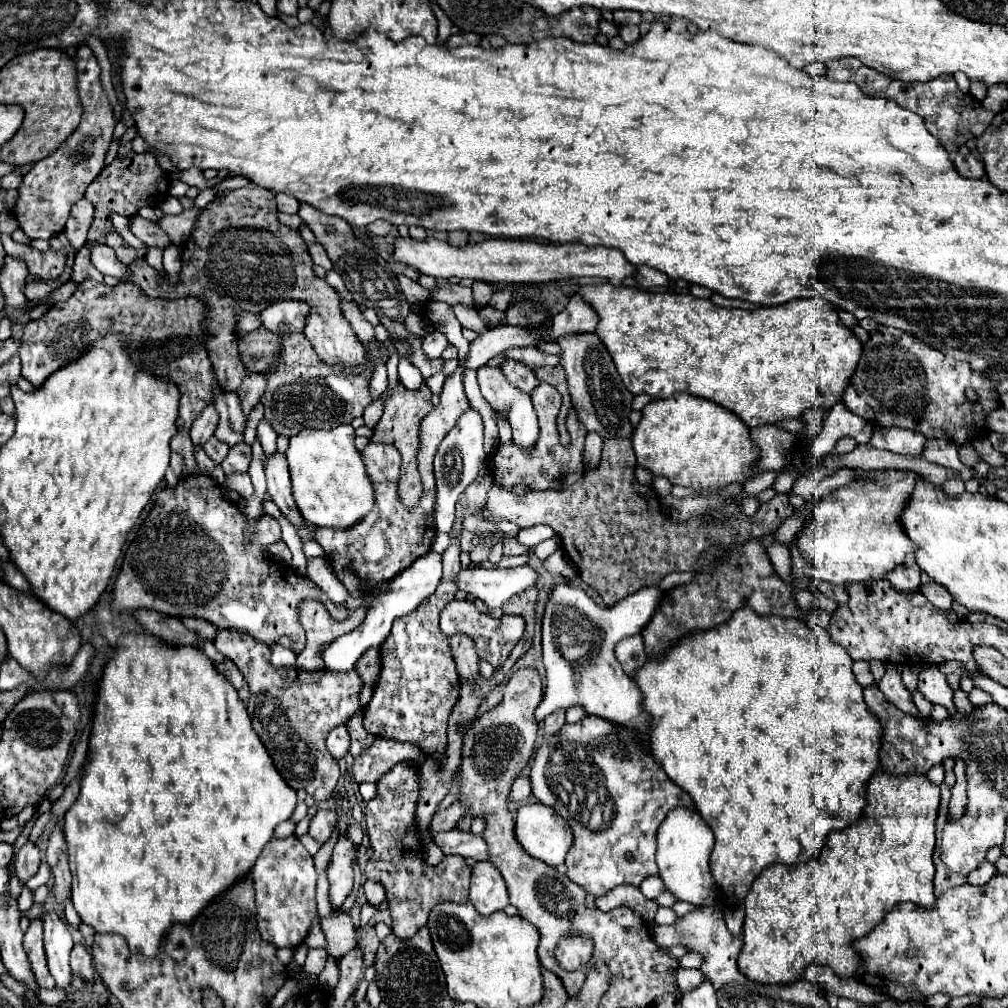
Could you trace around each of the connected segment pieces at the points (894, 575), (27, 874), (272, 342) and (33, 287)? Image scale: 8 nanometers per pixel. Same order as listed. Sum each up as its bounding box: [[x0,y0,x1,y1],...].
[[886,557,920,591],[14,841,42,883],[236,327,280,373],[26,281,52,301]]

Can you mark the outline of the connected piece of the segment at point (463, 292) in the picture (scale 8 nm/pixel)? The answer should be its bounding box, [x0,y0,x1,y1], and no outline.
[432,279,474,305]

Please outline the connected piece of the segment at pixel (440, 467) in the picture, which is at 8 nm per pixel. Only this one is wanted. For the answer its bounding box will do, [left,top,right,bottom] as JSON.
[434,409,484,533]

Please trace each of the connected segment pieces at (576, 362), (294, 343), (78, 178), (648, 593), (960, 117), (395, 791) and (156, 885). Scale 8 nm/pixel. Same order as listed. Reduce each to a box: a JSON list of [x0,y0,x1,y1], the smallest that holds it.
[[558,333,632,439],[262,333,390,437],[12,45,114,239],[534,583,662,743],[826,57,994,155],[366,765,470,939],[64,633,296,955]]

